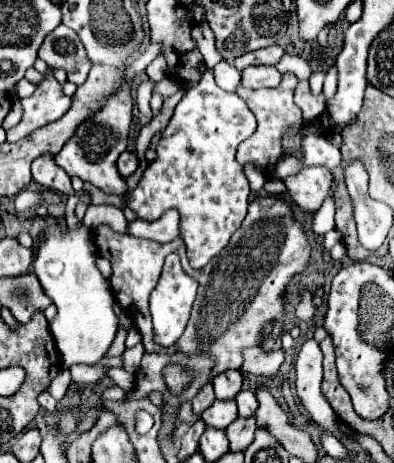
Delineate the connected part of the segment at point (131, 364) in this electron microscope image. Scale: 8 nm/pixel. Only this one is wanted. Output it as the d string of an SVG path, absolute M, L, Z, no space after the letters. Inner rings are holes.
M136 344L134 348L124 350L124 354L122 354L122 368L124 368L126 372L130 372L130 374L136 374L138 368L140 368L142 356L144 356L142 344Z

